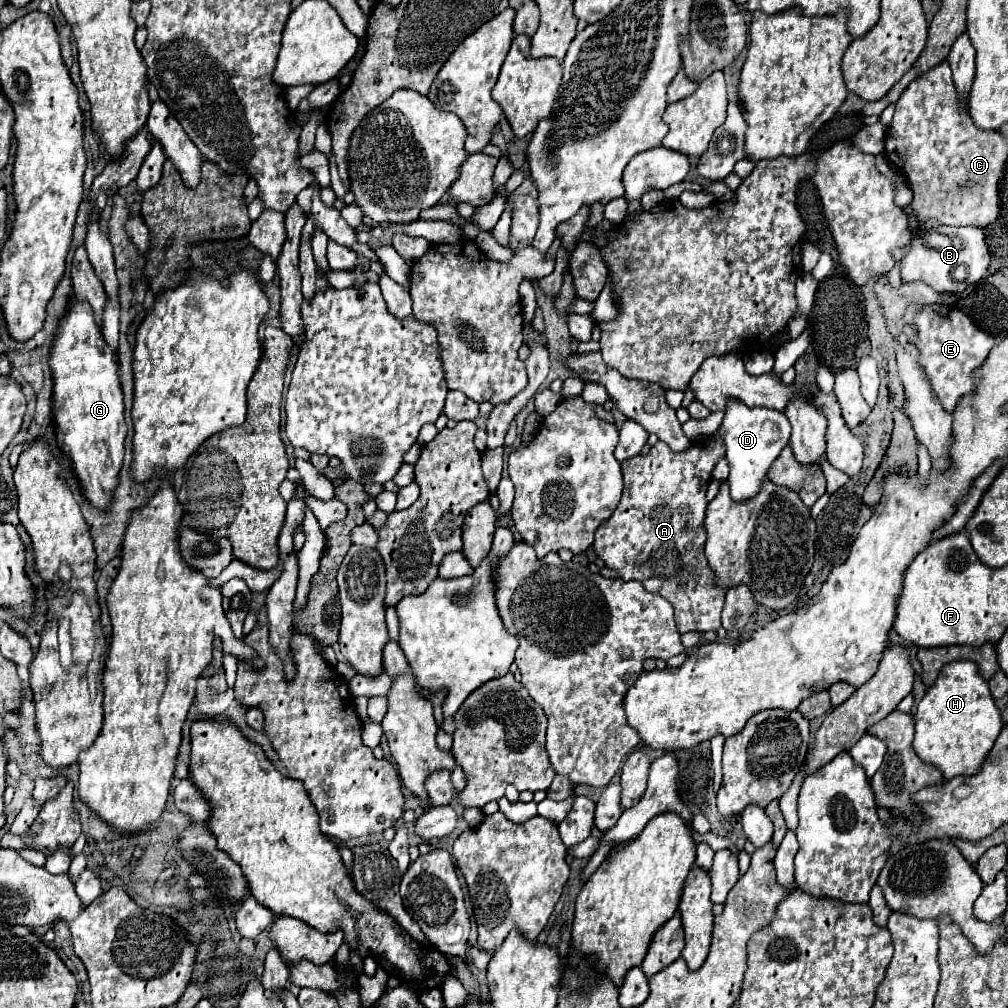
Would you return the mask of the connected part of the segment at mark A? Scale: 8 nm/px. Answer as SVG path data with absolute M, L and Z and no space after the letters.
M716 434L712 436L712 444L706 448L704 444L692 444L686 452L672 452L664 442L658 442L646 456L634 456L622 462L624 474L624 492L618 508L612 512L608 522L602 522L596 530L594 550L604 560L604 564L624 580L638 580L650 592L662 594L674 608L674 618L678 632L706 632L718 630L720 614L724 608L726 588L716 584L716 574L706 562L704 556L704 514L706 514L706 486L710 480L710 472L714 464L724 456L724 446L718 442Z

